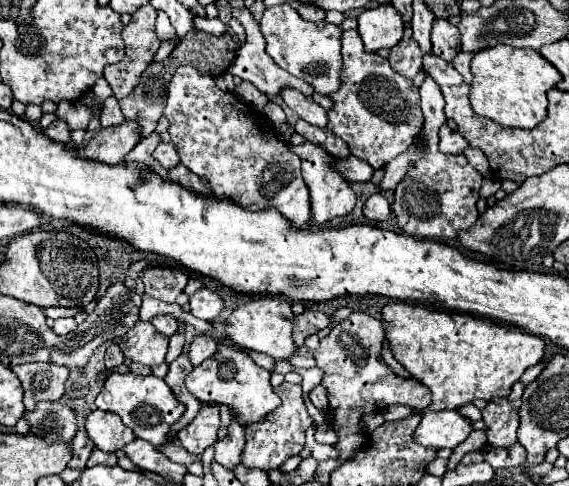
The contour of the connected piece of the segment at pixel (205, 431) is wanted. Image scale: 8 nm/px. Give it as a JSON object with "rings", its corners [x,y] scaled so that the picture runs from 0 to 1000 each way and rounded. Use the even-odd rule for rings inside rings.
{"rings":[[[355,835],[348,856],[320,881],[309,901],[334,934],[355,934],[366,918],[376,918],[383,905],[387,848],[383,835]]]}

